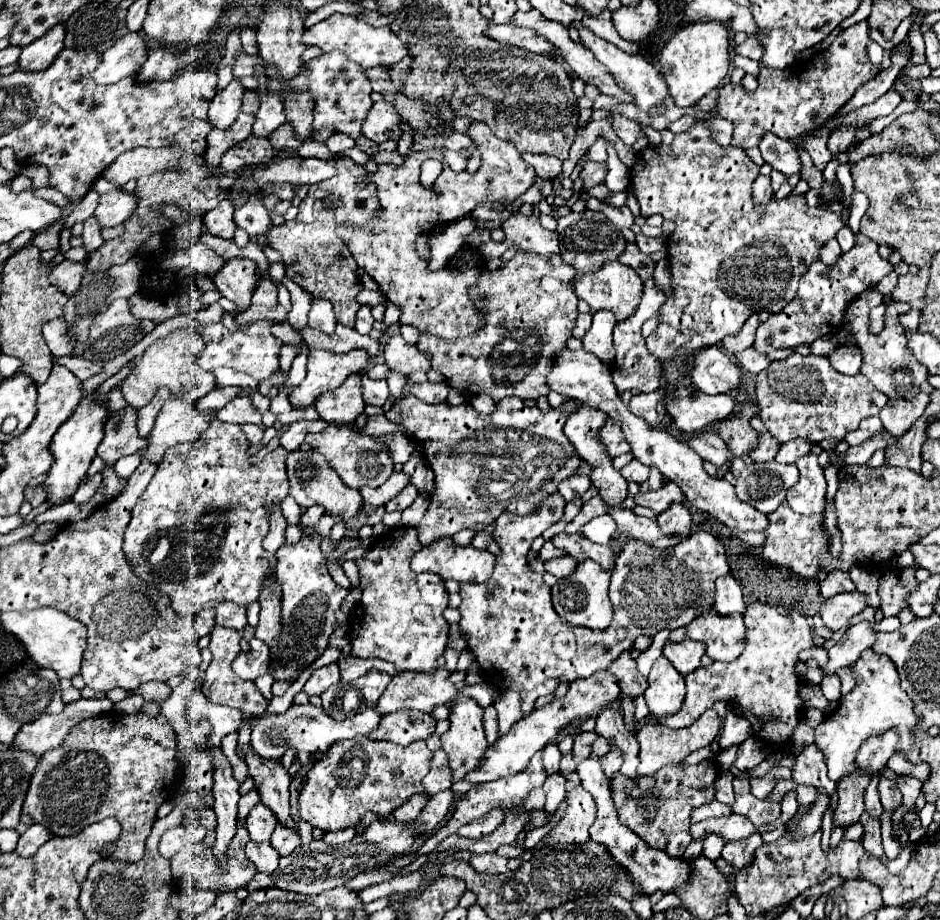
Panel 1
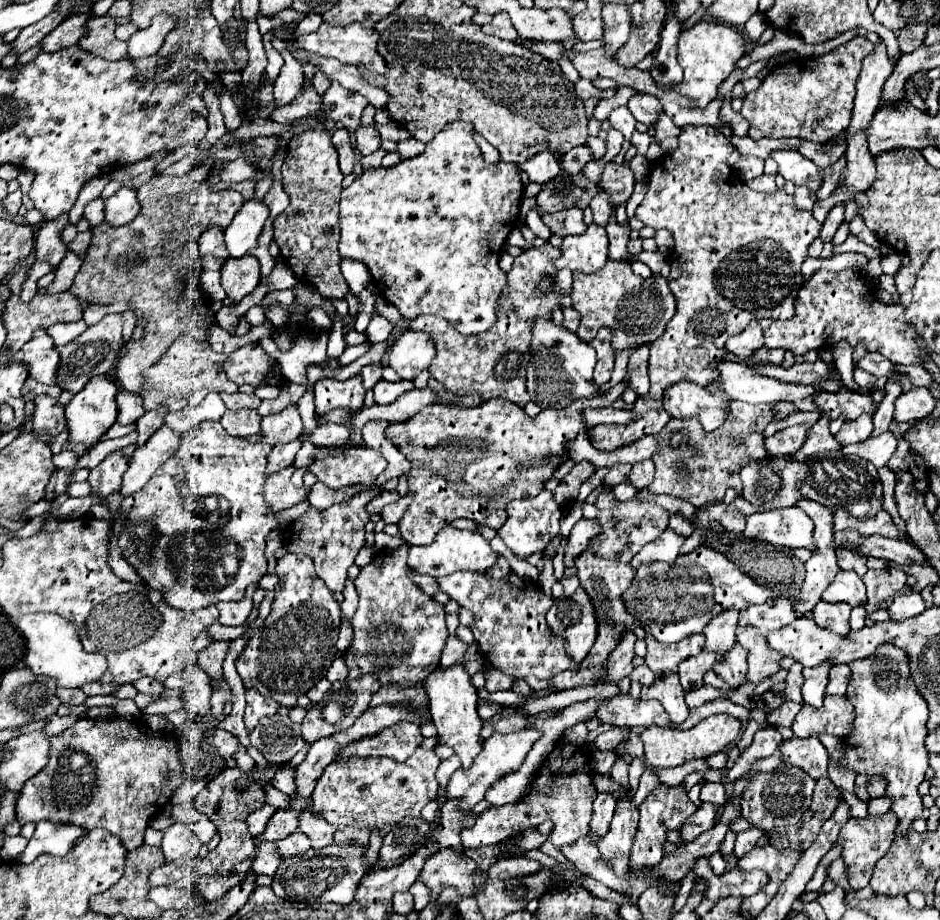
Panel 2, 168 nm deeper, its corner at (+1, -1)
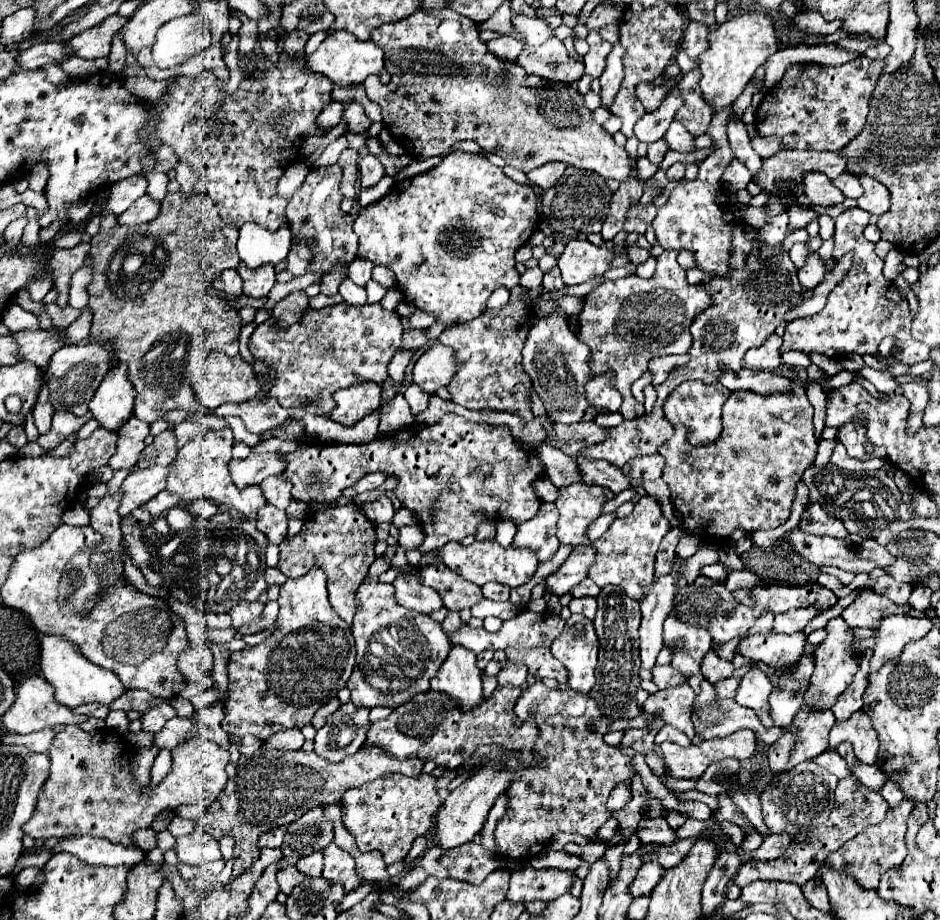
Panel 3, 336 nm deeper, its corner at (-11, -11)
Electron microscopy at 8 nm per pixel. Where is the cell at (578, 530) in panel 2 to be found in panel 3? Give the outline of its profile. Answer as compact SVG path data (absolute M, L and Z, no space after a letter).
M577 546L571 556L563 562L561 570L553 576L547 576L545 586L557 596L563 596L571 592L573 586L583 582L587 578L587 570L591 568L591 562L595 562L595 548L589 546Z

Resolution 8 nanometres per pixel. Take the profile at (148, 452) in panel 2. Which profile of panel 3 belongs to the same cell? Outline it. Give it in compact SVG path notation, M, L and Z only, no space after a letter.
M147 466L131 472L121 484L123 500L119 506L119 514L127 516L135 508L155 498L159 492L163 492L167 486L167 474L169 466Z

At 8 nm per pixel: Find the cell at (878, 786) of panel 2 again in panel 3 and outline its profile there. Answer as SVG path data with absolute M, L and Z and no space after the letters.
M857 764L855 770L853 770L853 774L857 776L857 780L859 780L863 786L867 786L867 788L873 790L873 792L879 792L879 790L885 786L885 782L887 782L887 776L885 776L875 764L873 764L873 766Z

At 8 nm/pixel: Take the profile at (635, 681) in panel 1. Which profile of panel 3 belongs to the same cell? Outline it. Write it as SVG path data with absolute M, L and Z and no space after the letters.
M655 666L651 672L653 672L651 680L657 684L657 688L669 688L669 686L683 684L683 676L677 670L671 670L671 666Z

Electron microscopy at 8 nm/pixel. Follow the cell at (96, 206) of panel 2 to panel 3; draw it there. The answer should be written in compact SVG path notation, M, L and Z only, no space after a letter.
M131 176L123 182L115 182L109 190L109 198L103 206L105 212L111 214L123 214L139 196L143 196L147 190L147 178L145 176Z

